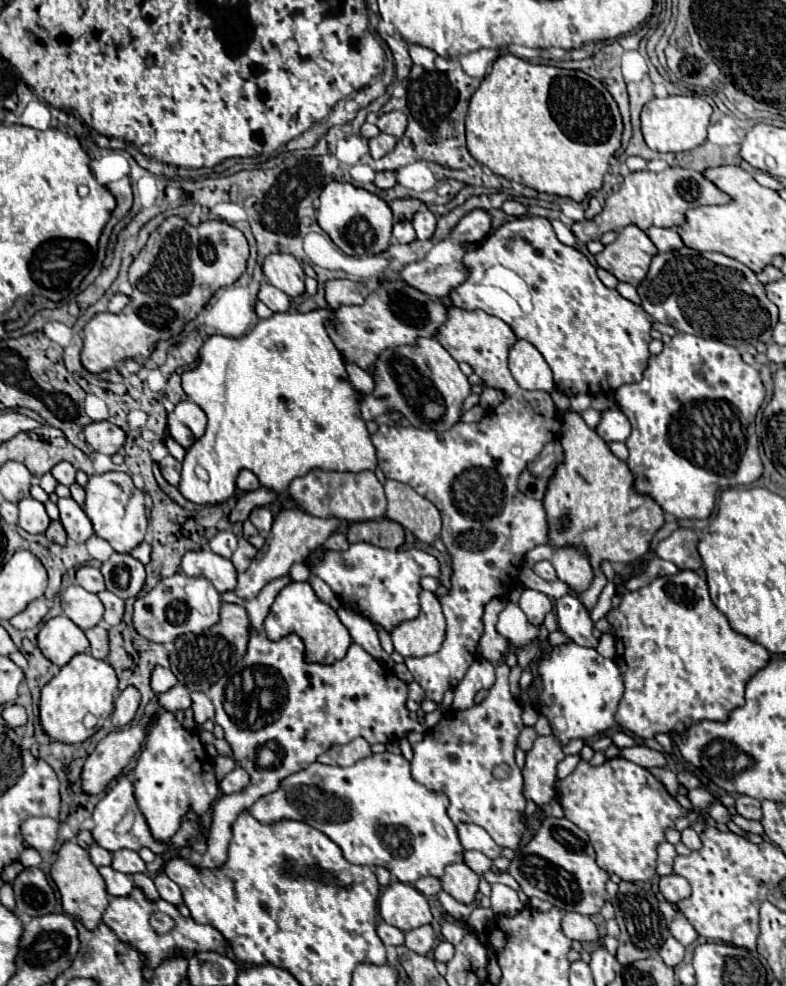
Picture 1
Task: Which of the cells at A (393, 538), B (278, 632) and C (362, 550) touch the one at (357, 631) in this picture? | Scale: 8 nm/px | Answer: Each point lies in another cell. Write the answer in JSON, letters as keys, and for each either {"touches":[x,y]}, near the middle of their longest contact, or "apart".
{"A":"apart","B":{"touches":[344,625]},"C":{"touches":[360,616]}}

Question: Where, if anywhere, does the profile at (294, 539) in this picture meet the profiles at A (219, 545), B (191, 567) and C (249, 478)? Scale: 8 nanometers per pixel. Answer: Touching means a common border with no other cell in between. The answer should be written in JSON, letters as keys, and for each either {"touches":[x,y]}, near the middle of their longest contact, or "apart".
{"A":"apart","B":{"touches":[236,581]},"C":"apart"}

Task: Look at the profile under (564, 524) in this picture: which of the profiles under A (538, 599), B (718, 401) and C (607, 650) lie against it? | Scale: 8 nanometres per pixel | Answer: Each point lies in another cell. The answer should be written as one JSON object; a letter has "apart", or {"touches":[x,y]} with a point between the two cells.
{"A":"apart","B":{"touches":[642,492]},"C":"apart"}

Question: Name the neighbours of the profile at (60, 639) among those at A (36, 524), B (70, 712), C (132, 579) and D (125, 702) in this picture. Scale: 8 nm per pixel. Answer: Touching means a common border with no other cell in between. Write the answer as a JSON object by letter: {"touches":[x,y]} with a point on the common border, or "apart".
{"A":"apart","B":{"touches":[73,656]},"C":"apart","D":"apart"}

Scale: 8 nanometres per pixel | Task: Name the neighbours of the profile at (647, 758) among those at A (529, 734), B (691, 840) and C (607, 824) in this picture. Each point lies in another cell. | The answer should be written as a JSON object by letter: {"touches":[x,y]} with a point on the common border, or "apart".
{"A":"apart","B":"apart","C":{"touches":[634,762]}}

